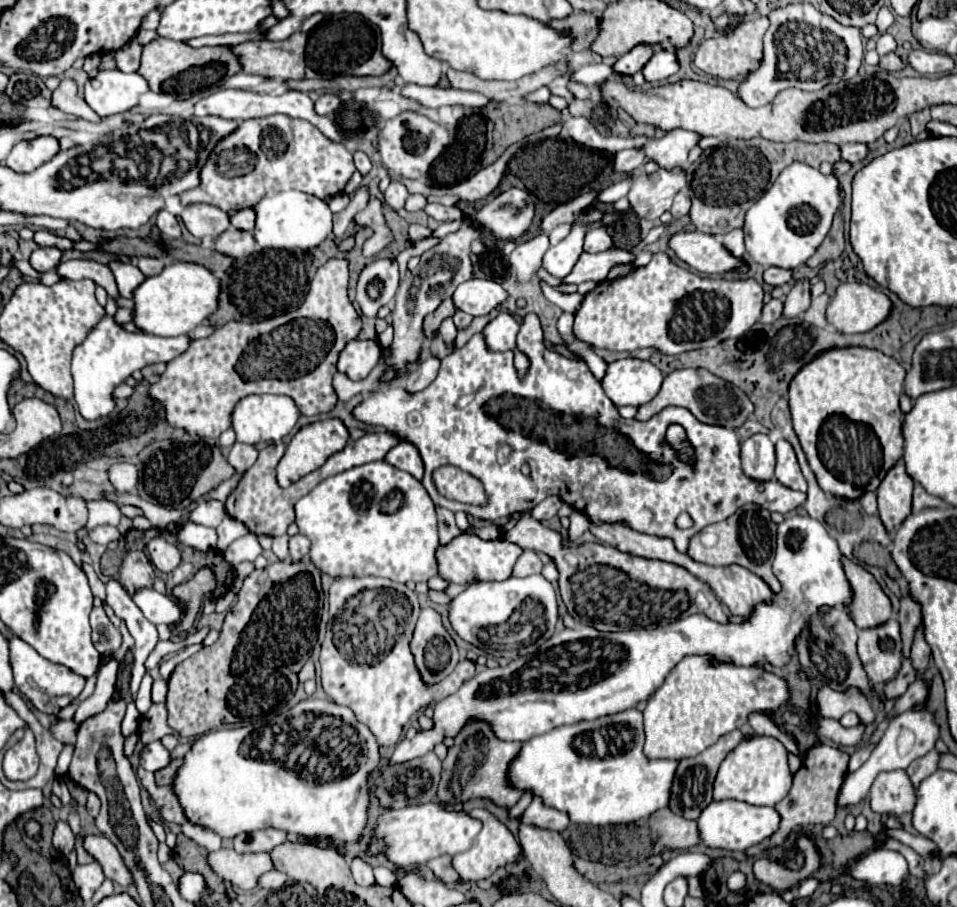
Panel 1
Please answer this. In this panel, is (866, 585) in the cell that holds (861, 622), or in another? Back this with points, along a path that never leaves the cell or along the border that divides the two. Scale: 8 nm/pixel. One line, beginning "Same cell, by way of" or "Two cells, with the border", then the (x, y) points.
Same cell, by way of (867, 604)

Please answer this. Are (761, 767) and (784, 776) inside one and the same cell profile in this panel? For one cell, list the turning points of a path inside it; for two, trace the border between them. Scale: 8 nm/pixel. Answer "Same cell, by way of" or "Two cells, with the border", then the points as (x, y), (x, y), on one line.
Same cell, by way of (771, 778)

